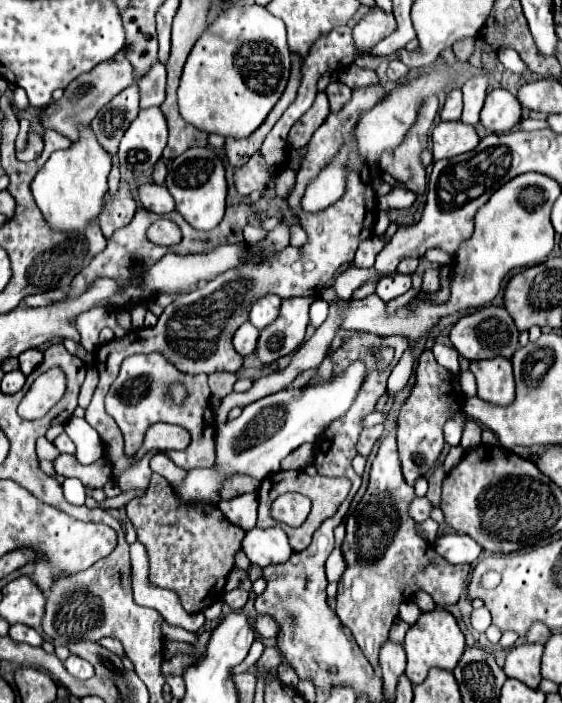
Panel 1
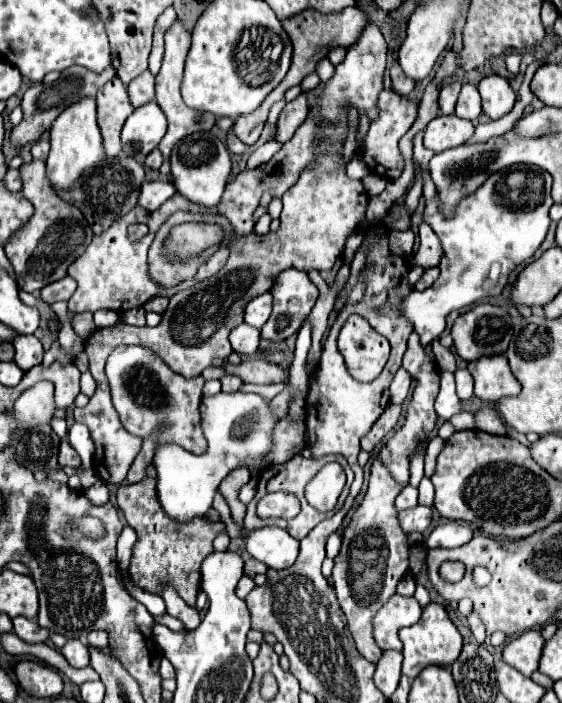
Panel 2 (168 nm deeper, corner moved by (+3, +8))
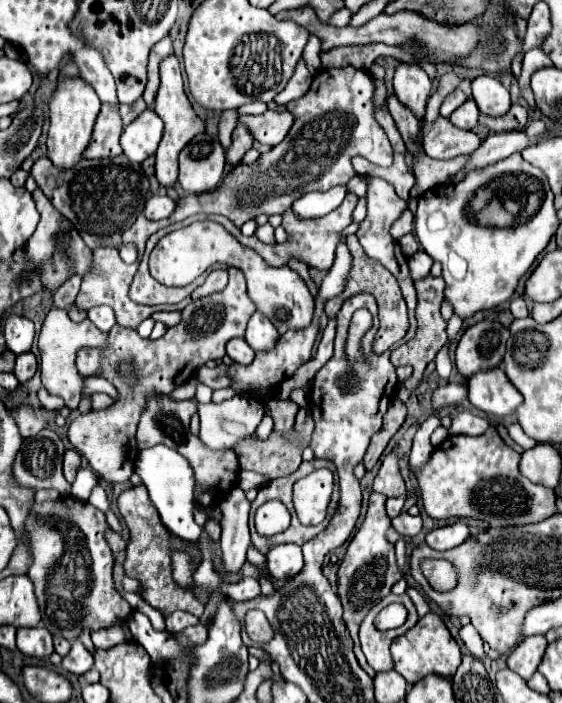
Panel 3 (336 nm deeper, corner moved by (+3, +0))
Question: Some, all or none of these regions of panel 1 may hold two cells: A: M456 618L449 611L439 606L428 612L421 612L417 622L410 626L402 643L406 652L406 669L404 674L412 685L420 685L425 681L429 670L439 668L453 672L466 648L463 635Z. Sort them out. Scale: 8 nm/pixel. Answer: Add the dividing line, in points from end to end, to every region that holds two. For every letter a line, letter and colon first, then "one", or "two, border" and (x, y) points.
A: one

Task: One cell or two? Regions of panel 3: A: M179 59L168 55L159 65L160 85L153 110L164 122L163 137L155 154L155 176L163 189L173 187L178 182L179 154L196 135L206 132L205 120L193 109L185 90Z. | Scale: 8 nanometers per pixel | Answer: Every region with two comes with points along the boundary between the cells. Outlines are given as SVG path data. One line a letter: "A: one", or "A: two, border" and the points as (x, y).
A: one

